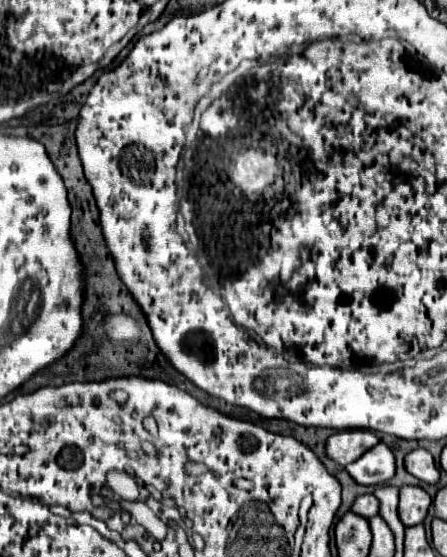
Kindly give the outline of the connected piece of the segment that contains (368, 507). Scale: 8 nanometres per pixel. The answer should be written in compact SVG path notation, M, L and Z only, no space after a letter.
M361 495L353 503L353 509L351 511L355 511L357 515L361 515L365 519L367 517L375 517L375 515L379 515L379 501L377 501L375 495Z

